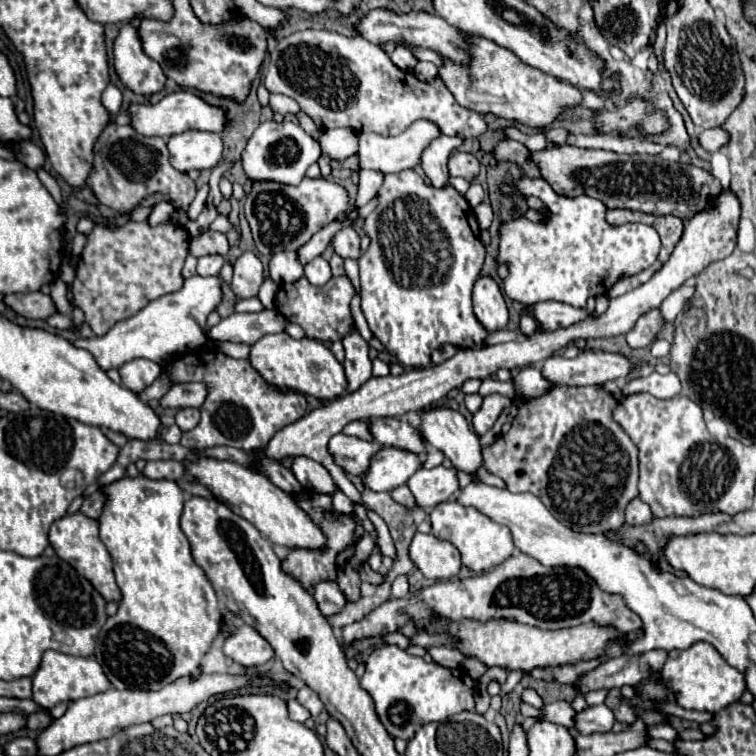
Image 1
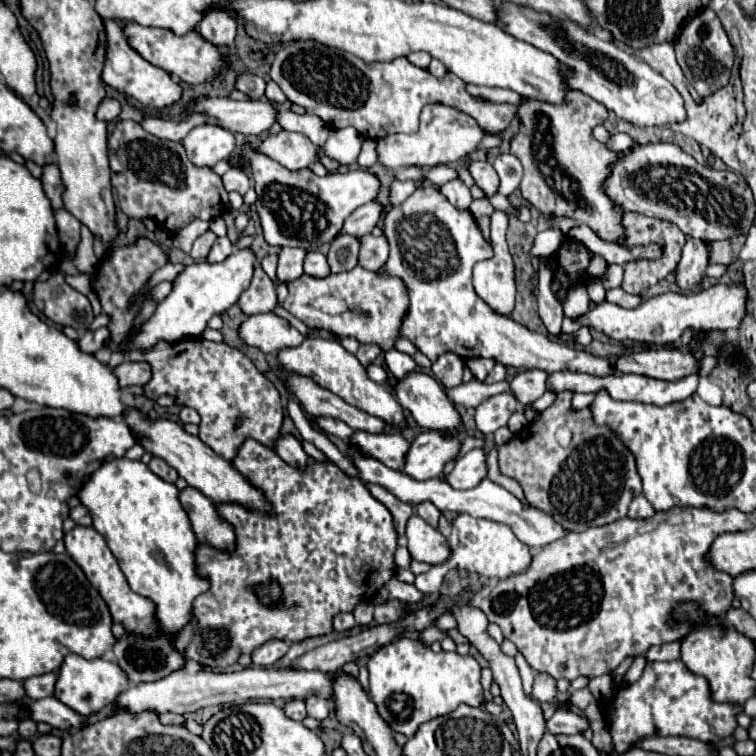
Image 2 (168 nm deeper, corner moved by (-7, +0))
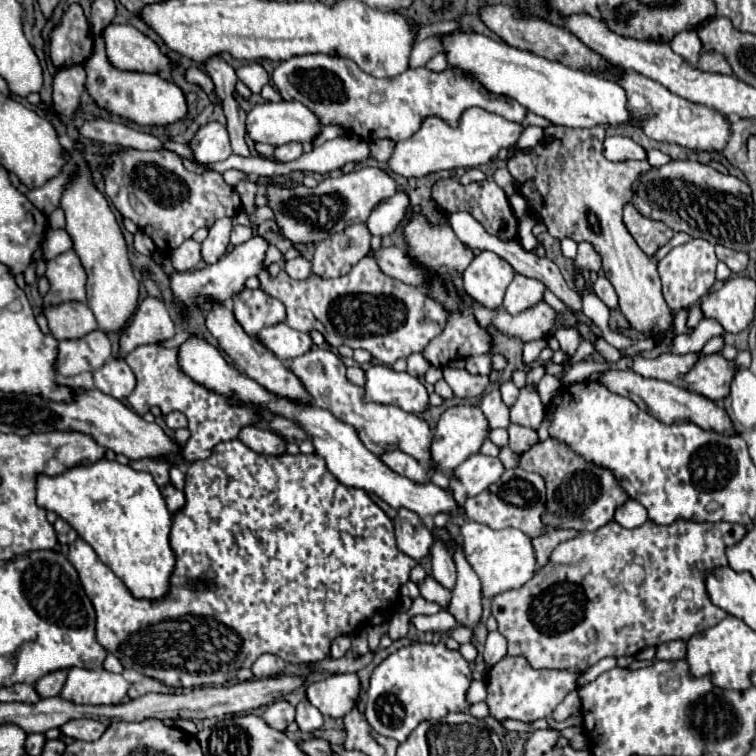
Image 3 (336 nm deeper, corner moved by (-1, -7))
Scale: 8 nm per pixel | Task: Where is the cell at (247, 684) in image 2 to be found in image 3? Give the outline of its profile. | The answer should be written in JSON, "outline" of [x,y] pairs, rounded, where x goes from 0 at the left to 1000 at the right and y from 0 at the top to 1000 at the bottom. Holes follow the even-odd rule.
{"outline":[[[439,892],[423,902],[405,907],[405,923],[429,947],[452,950],[468,934],[474,923],[474,894],[471,892]]]}

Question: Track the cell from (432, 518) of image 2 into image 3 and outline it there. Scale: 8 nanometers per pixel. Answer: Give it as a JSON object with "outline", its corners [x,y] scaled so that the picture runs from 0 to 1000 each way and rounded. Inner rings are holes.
{"outline":[[[574,712],[574,722],[571,722],[571,762],[590,775],[593,780],[601,778],[601,767],[603,767],[603,749],[601,741],[587,720],[585,712]]]}

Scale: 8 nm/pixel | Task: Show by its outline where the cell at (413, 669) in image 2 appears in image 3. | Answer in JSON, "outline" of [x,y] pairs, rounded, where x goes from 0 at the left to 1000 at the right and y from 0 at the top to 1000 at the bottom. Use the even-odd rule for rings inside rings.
{"outline":[[[585,849],[579,854],[574,852],[542,852],[537,857],[529,857],[526,862],[516,865],[508,876],[503,876],[489,894],[489,907],[484,915],[484,952],[487,958],[505,974],[521,976],[526,981],[534,981],[542,968],[561,952],[582,952],[593,942],[619,942],[622,929],[616,923],[616,915],[624,905],[624,881],[611,870],[606,860],[593,860]]]}

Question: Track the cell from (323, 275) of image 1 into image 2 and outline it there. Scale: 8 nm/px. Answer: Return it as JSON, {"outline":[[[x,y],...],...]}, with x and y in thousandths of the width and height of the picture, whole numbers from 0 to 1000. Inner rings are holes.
{"outline":[[[407,332],[402,340],[402,361],[413,366],[434,366],[434,345],[423,332]]]}

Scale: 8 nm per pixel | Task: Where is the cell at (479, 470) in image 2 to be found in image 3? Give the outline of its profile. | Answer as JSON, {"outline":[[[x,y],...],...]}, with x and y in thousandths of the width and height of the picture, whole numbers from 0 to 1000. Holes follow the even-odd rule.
{"outline":[[[624,601],[595,627],[595,648],[606,667],[614,667],[616,659],[635,653],[640,646],[653,640],[667,624],[667,616],[659,606]]]}

